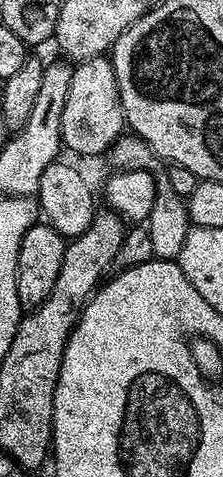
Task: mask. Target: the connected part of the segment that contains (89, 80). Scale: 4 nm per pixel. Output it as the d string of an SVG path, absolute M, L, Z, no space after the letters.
M105 55L93 56L79 63L72 74L72 86L68 86L68 102L64 102L64 115L60 118L62 143L78 156L98 156L109 153L114 141L124 132L126 115L118 97L118 83L112 62Z

